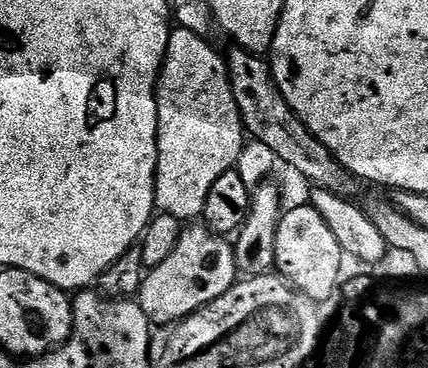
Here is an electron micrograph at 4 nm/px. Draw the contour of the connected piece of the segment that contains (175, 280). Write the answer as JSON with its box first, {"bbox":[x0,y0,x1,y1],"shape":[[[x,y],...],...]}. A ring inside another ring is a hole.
{"bbox":[137,225,238,325],"shape":[[[191,225],[182,230],[175,252],[146,274],[137,302],[152,324],[173,325],[225,294],[238,275],[234,246],[203,225]]]}

